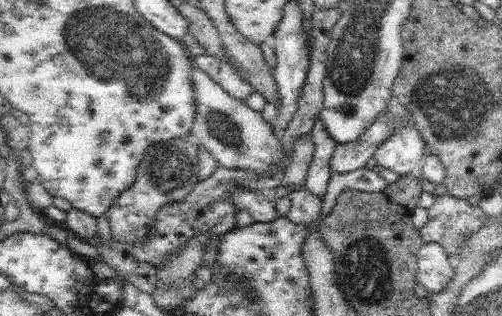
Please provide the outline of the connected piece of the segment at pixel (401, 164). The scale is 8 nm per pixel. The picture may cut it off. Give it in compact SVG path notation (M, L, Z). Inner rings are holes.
M416 126L398 128L377 151L375 161L378 166L392 170L401 177L417 173L416 165L424 157L424 142Z

